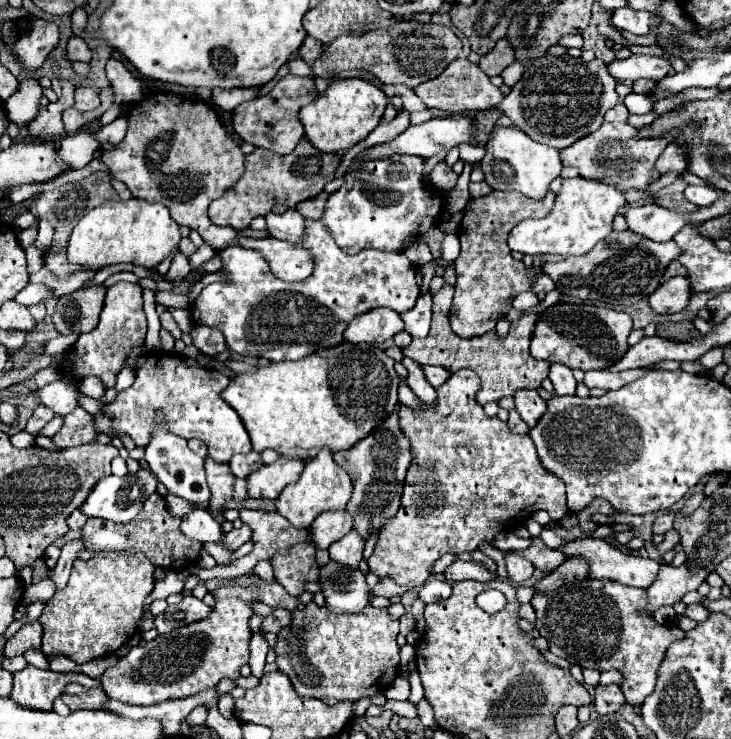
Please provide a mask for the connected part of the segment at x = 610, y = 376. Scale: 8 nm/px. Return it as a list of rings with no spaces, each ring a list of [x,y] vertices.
[[[632,369],[632,371],[624,371],[624,373],[612,373],[612,371],[586,371],[584,375],[584,385],[586,387],[600,387],[600,389],[616,389],[622,387],[626,383],[632,383],[634,379],[642,377],[646,371],[644,369]]]

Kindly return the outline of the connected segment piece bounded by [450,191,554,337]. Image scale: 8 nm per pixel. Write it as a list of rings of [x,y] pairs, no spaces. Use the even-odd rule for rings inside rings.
[[[490,191],[484,197],[468,201],[468,209],[462,219],[460,245],[462,251],[454,263],[456,267],[456,293],[450,309],[450,323],[460,337],[478,337],[492,331],[500,317],[512,309],[512,299],[530,289],[530,281],[536,275],[534,267],[526,267],[522,261],[512,259],[506,237],[514,225],[528,217],[544,217],[554,205],[554,193],[548,191],[542,201],[524,197],[516,191]]]

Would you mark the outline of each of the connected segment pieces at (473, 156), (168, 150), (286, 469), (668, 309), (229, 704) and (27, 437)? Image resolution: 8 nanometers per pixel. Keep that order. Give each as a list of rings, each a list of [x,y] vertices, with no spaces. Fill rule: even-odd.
[[[460,143],[458,149],[460,149],[460,159],[464,163],[478,163],[484,157],[484,147],[474,147],[470,143]]]
[[[149,90],[145,94],[144,101],[133,103],[134,107],[128,109],[128,133],[122,139],[122,143],[112,149],[112,151],[104,151],[104,165],[108,167],[110,175],[118,181],[122,181],[130,193],[138,199],[146,199],[150,203],[162,203],[170,209],[172,219],[178,225],[186,225],[194,231],[200,233],[200,237],[214,249],[214,251],[222,251],[228,245],[240,245],[244,249],[252,249],[252,251],[260,251],[262,257],[268,261],[272,273],[282,279],[282,281],[302,281],[312,273],[312,259],[306,251],[302,251],[300,247],[288,243],[288,241],[280,241],[274,237],[266,237],[266,239],[252,239],[246,235],[236,233],[234,229],[224,229],[224,227],[216,227],[210,223],[208,219],[208,205],[210,201],[218,199],[224,195],[224,191],[228,191],[230,187],[234,187],[238,183],[238,179],[244,173],[244,159],[246,155],[242,153],[239,142],[232,139],[225,125],[218,121],[218,117],[214,115],[214,111],[204,105],[204,103],[195,103],[193,100],[181,99],[172,92]]]
[[[280,455],[278,461],[260,467],[246,479],[248,481],[248,497],[276,499],[276,495],[278,495],[278,491],[282,491],[282,487],[300,479],[304,465],[306,463],[302,459]]]
[[[672,277],[670,281],[662,283],[658,291],[654,291],[648,301],[656,313],[678,313],[686,309],[692,297],[692,287],[688,277]]]
[[[230,693],[220,695],[218,709],[220,709],[220,713],[222,713],[226,719],[232,719],[232,717],[234,717],[234,697],[232,697]]]
[[[20,431],[20,433],[10,435],[10,443],[12,443],[14,447],[30,447],[30,445],[36,443],[36,437],[30,435],[30,433],[26,433],[26,431]]]

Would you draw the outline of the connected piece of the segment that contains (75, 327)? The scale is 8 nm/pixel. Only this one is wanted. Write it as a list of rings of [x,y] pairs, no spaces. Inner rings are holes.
[[[106,287],[78,289],[70,295],[62,295],[52,317],[56,329],[62,335],[82,335],[98,325],[100,311],[104,307]]]

